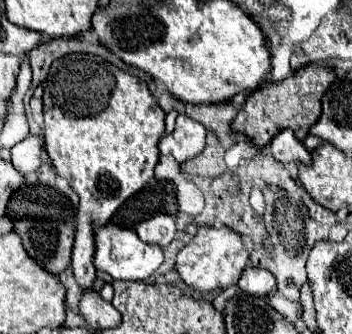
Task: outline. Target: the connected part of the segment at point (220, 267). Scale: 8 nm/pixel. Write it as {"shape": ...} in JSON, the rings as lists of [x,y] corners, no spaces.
{"shape":[[[205,225],[199,227],[195,239],[191,239],[179,251],[173,269],[191,289],[207,295],[237,285],[243,269],[247,267],[247,261],[249,261],[249,249],[243,245],[239,233],[235,233],[225,225]]]}

